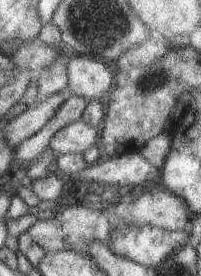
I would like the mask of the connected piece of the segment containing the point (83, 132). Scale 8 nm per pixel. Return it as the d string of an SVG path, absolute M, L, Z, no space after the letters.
M79 120L58 131L51 140L49 148L57 157L65 154L83 154L93 145L98 146L99 138L99 128Z

